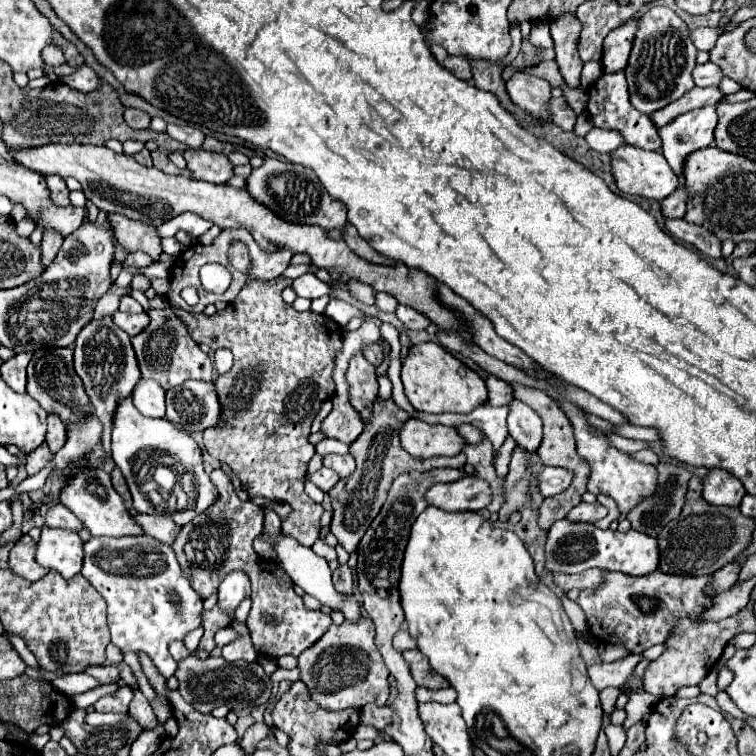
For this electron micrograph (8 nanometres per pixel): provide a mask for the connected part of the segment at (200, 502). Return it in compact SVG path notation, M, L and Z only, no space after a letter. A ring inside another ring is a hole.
M129 398L119 404L115 418L113 418L113 460L127 480L127 486L133 496L133 508L137 512L145 512L153 516L169 516L177 526L183 526L183 524L189 524L197 514L203 514L219 498L217 488L209 480L209 474L205 474L203 470L203 458L201 458L201 450L197 442L187 432L169 424L169 420L165 418L153 420L153 418L141 416L141 412L137 412L137 408L133 406L133 400ZM163 458L171 458L179 462L185 468L185 472L193 472L193 484L197 492L193 508L177 510L177 508L167 506L163 498L155 498L151 492L145 492L145 480L151 480L155 466L163 462Z

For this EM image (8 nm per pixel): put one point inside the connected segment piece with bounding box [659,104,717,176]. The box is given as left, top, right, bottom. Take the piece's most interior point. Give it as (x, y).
(691, 131)

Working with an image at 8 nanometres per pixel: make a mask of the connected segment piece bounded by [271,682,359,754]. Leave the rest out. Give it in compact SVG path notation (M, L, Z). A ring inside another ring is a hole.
M293 682L291 688L283 694L283 698L273 708L273 726L283 730L289 736L287 750L289 754L319 754L319 744L341 744L355 734L359 726L359 710L347 708L341 712L331 712L321 708L311 700L311 694L303 682Z

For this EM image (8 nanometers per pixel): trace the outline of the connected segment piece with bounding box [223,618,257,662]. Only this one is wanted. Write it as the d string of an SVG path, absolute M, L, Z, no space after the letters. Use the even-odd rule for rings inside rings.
M233 618L231 628L235 628L235 630L241 634L241 638L235 640L235 642L231 642L231 644L227 644L227 646L223 646L223 658L229 660L229 662L235 662L235 660L253 662L253 660L257 658L257 652L253 650L253 644L251 644L251 640L249 640L249 634L247 634L249 630L247 630L247 626L235 622L235 618Z

